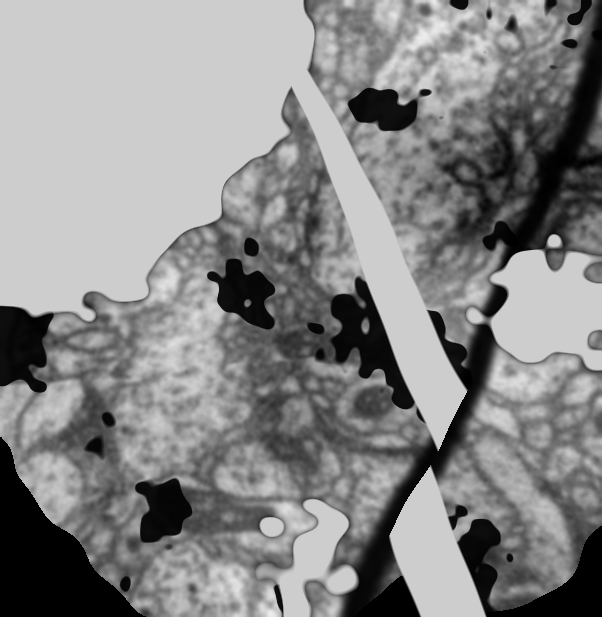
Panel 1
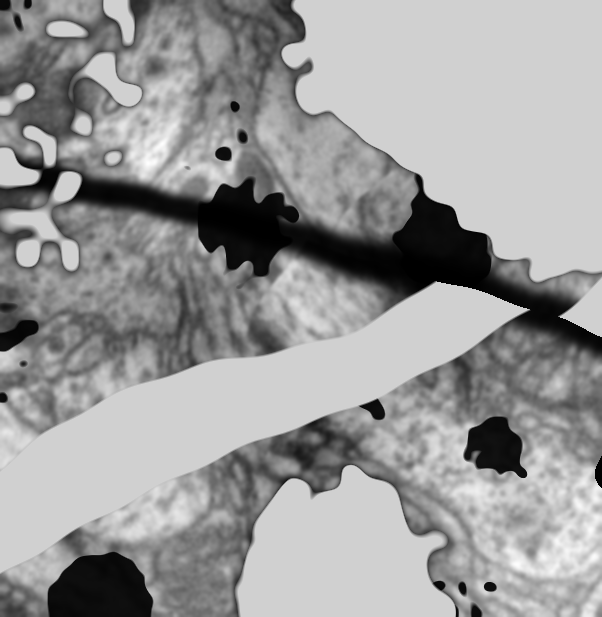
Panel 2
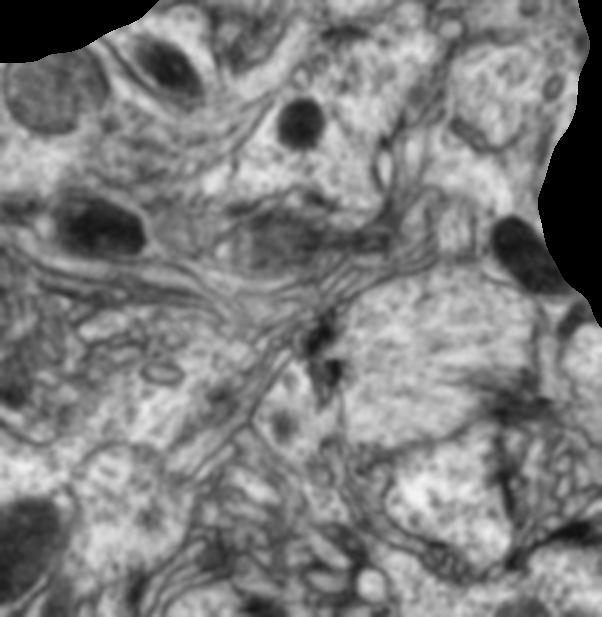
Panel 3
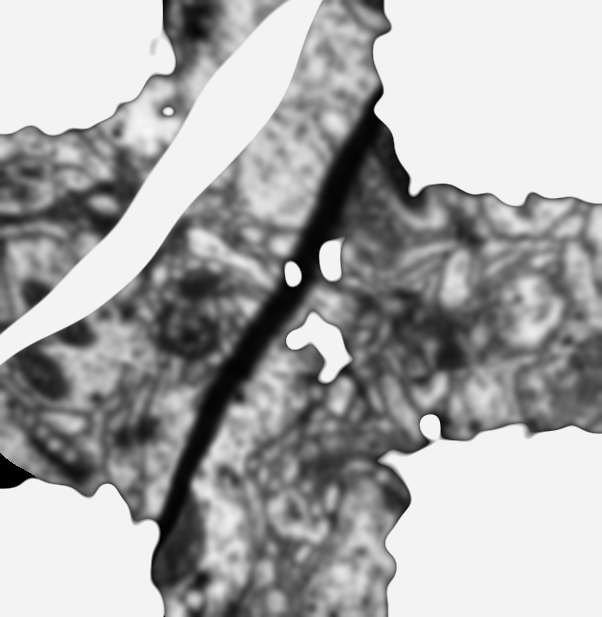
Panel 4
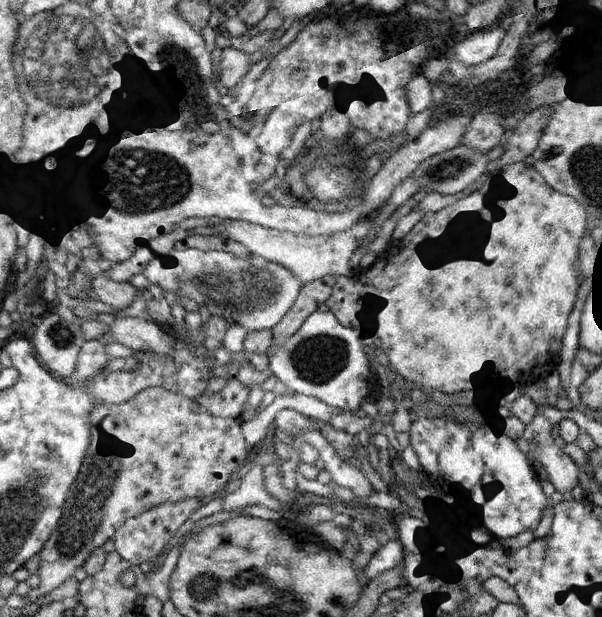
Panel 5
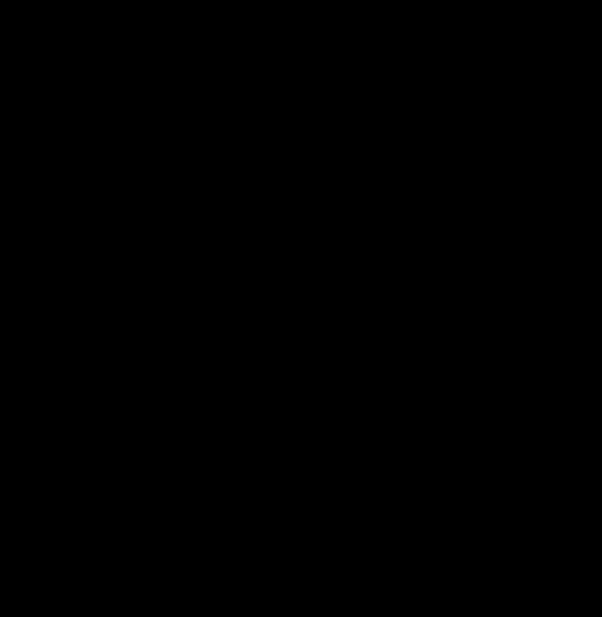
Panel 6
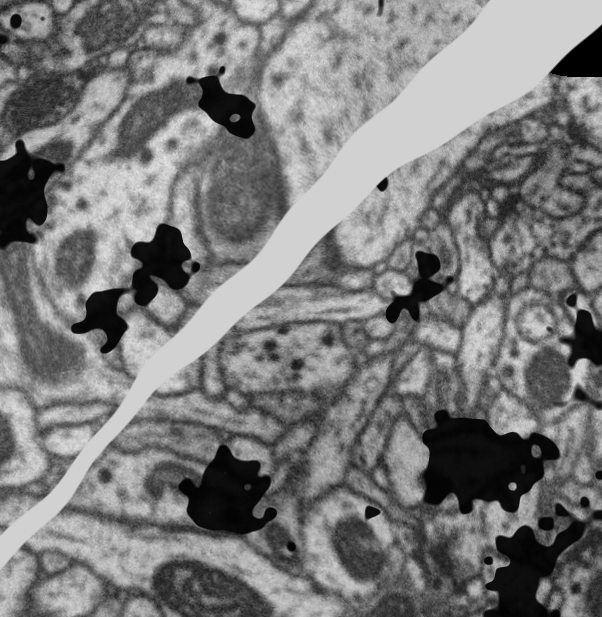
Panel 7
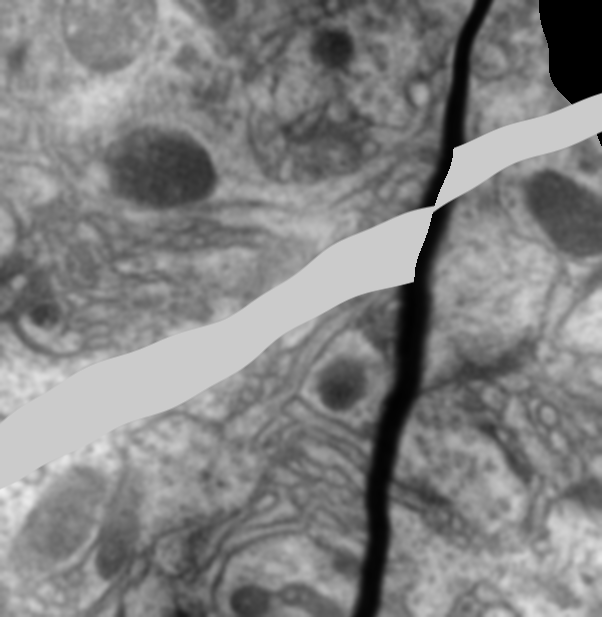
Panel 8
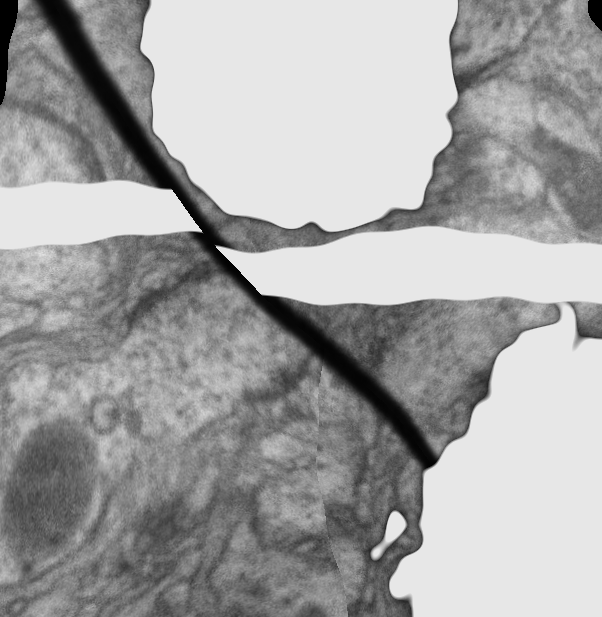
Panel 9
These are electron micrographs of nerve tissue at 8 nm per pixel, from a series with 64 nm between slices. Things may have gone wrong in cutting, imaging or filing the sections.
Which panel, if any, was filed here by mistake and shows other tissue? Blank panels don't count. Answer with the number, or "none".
7

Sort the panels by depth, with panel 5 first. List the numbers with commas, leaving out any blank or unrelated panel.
5, 8, 3, 4, 9, 1, 2

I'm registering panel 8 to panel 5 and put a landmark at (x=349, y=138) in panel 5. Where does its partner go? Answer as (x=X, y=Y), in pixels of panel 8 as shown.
(x=353, y=119)

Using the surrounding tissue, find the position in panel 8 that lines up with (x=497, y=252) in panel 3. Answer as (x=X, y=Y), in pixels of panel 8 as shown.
(x=527, y=206)

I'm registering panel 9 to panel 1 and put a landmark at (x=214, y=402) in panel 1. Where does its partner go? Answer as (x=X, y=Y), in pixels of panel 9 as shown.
(x=459, y=317)

